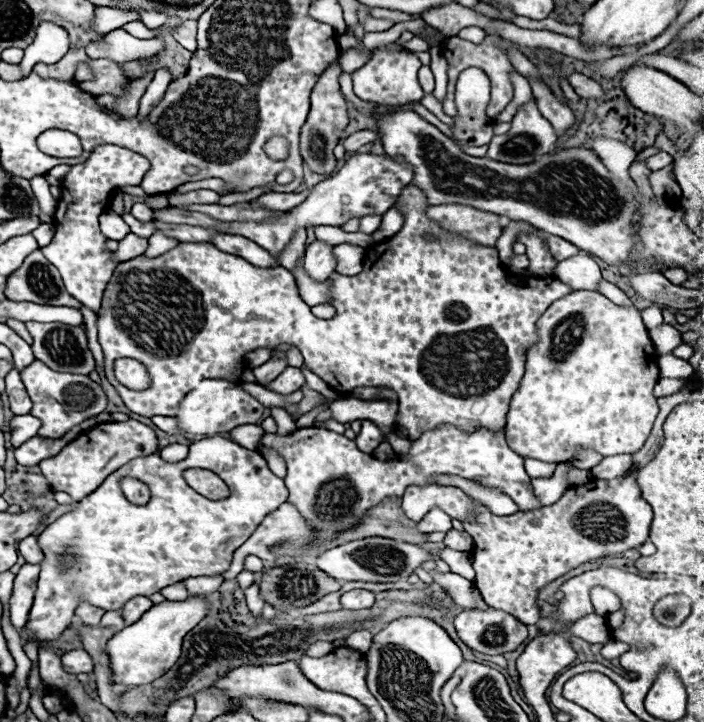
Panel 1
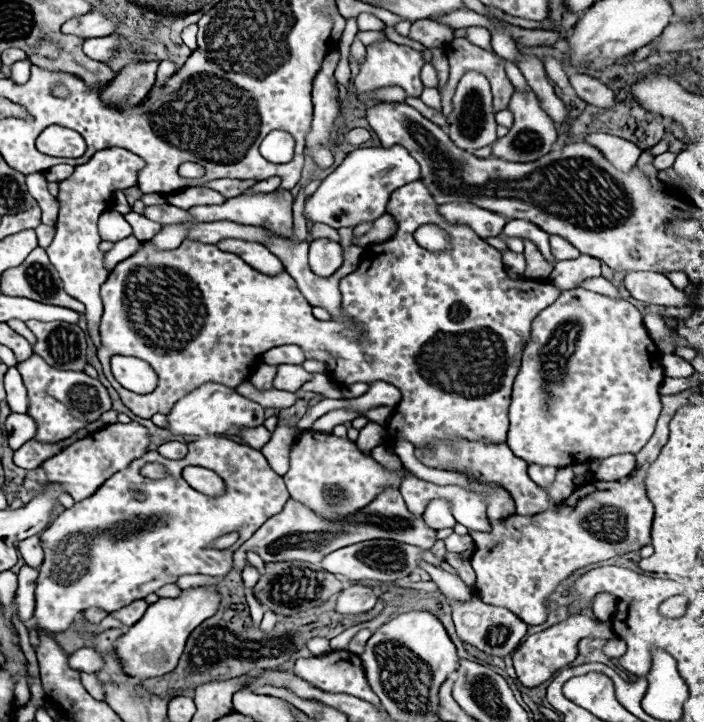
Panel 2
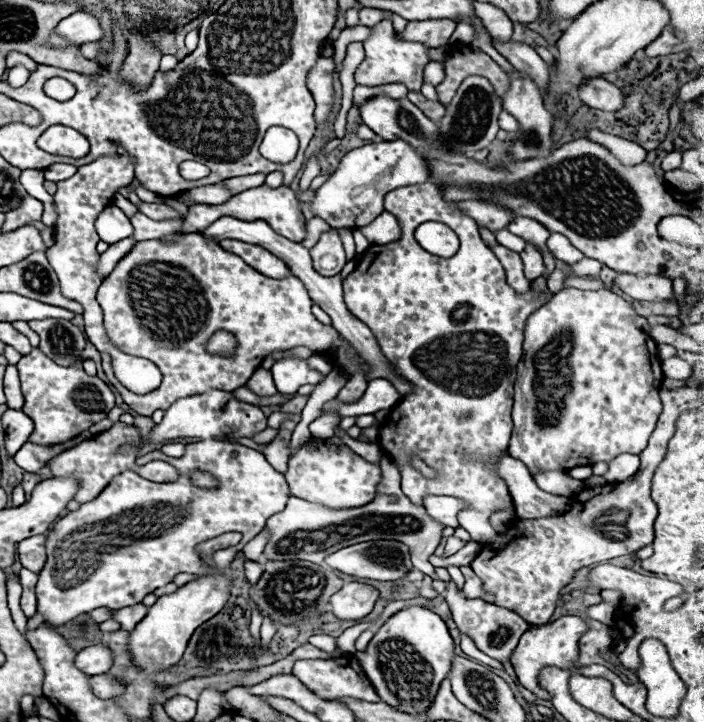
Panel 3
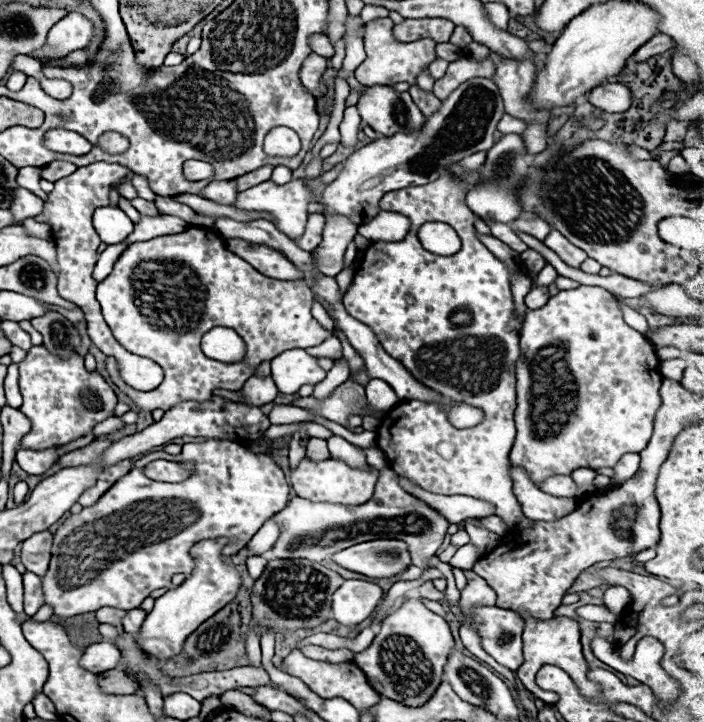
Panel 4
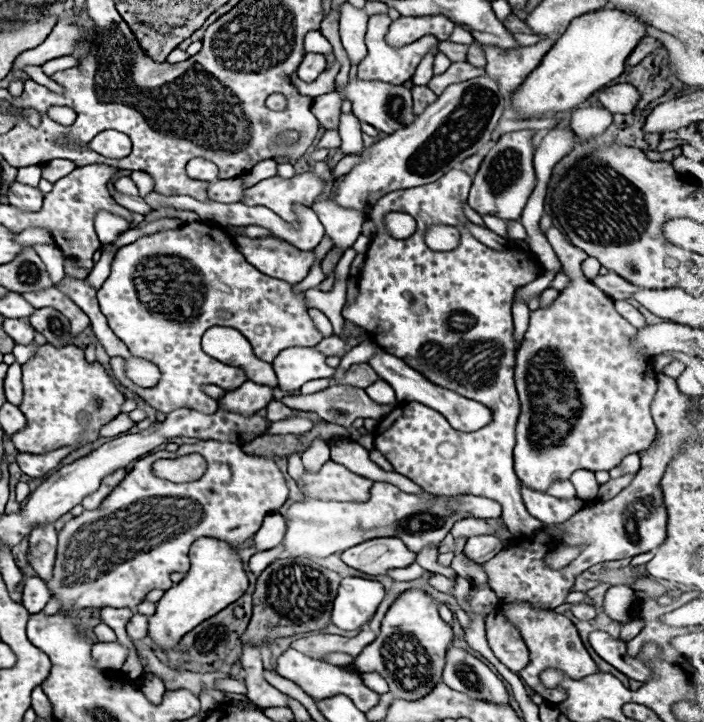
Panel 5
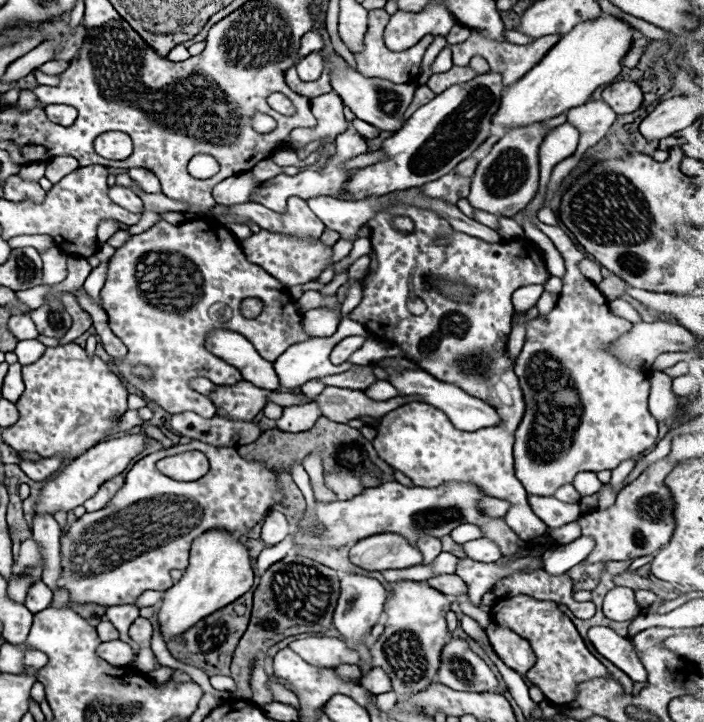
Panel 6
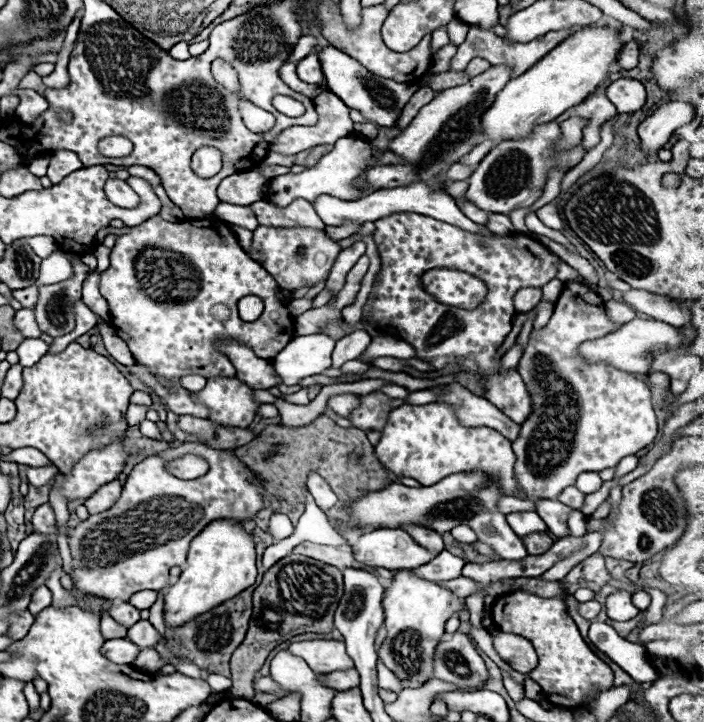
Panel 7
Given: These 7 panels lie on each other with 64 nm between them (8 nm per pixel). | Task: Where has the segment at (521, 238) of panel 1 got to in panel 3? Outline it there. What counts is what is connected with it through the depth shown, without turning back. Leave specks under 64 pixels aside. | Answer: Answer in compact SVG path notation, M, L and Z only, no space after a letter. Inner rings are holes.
M526 244L526 248L520 256L524 265L524 275L528 280L536 280L546 272L546 266L542 262L542 254L532 244Z

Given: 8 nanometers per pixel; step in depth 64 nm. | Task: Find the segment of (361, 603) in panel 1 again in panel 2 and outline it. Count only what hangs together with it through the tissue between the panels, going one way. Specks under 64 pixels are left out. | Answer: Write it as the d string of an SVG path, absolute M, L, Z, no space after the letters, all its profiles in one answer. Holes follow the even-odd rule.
M352 586L342 590L336 602L336 612L340 614L360 614L372 610L376 604L376 594L372 588L366 586Z

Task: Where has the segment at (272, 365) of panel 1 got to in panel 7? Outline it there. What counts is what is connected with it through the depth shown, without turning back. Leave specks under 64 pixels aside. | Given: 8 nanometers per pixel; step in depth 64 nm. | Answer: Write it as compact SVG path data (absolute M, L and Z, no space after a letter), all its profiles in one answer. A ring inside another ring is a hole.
M210 378L196 398L212 410L210 420L222 426L248 426L260 408L254 390L238 378Z

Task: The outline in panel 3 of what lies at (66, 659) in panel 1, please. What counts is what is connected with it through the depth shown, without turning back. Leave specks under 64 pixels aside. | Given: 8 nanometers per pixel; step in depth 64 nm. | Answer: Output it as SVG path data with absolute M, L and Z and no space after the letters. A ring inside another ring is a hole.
M104 644L88 646L76 654L74 664L78 670L82 670L88 676L104 674L112 666L112 652Z

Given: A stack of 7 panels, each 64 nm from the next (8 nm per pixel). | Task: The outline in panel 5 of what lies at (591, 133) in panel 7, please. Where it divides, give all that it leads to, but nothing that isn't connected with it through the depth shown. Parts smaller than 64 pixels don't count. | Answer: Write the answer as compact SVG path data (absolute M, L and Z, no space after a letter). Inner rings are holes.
M602 106L574 110L572 122L570 122L574 134L578 134L580 138L586 138L586 140L602 134L610 124L612 124L612 114L608 110L604 110Z

